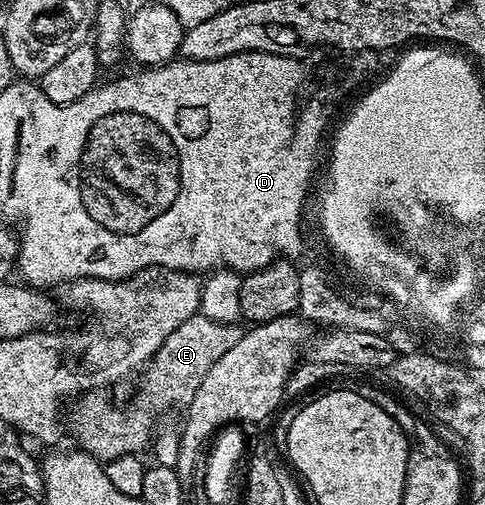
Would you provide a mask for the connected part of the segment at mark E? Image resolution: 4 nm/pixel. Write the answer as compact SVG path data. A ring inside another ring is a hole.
M200 314L188 317L184 322L180 322L180 326L176 326L176 330L172 330L172 334L168 334L168 338L164 338L164 342L160 346L160 350L156 350L156 354L151 358L150 363L146 365L141 373L142 381L138 384L138 393L134 396L134 401L126 408L126 416L118 408L110 405L110 400L101 391L83 392L69 405L70 408L70 424L78 431L78 436L82 439L80 444L81 451L87 452L89 456L95 456L99 462L105 462L112 458L120 458L123 454L142 454L151 447L152 437L156 432L158 416L165 414L169 408L185 406L189 404L190 399L196 394L196 390L200 390L200 382L204 382L204 374L208 374L208 370L212 370L212 366L216 362L220 362L220 358L224 358L224 354L228 354L228 350L232 350L232 346L236 346L236 342L240 342L243 329L238 324L225 324L224 322L216 322L212 318L204 318Z

